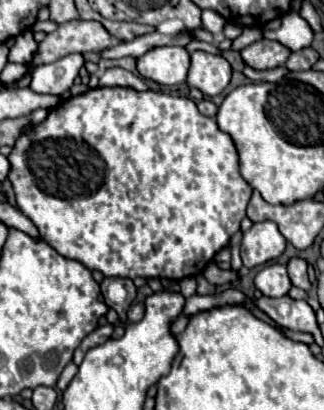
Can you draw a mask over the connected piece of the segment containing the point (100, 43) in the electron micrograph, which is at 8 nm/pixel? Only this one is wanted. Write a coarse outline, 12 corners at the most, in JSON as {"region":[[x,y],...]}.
{"region":[[93,20],[61,24],[39,44],[33,66],[73,52],[101,52],[113,36]]}

